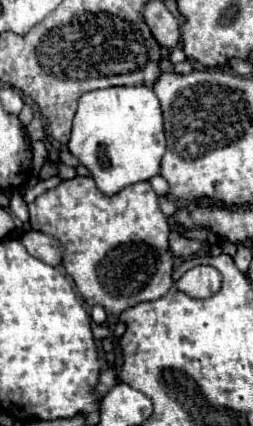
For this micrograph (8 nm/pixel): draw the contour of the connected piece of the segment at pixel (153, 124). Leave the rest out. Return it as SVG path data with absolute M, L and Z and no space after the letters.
M115 86L85 92L79 98L67 146L89 170L103 196L115 196L131 184L157 176L167 140L155 92L149 86Z

